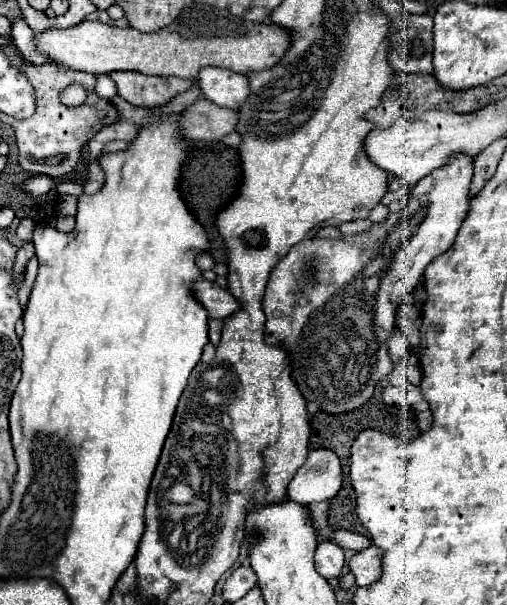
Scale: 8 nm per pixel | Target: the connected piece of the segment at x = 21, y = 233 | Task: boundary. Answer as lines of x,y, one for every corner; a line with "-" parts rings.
25,218
20,221
16,234
21,240
26,242
32,238
34,229
35,223
31,219

